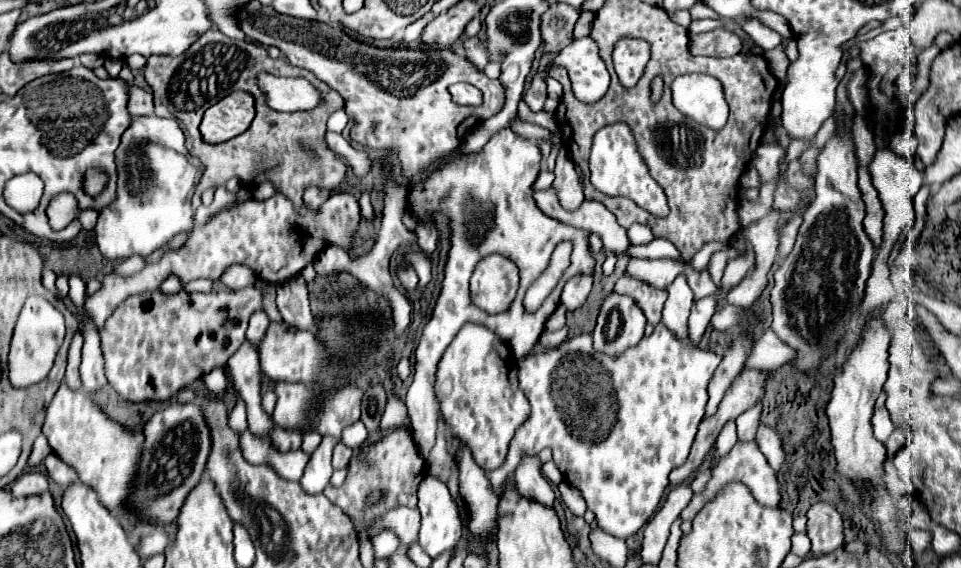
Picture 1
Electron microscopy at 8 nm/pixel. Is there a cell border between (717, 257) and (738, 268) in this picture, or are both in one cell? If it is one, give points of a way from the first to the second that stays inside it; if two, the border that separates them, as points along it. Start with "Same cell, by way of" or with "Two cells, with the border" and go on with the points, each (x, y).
Two cells, with the border (719, 285), (724, 277), (728, 262), (737, 258), (740, 254)

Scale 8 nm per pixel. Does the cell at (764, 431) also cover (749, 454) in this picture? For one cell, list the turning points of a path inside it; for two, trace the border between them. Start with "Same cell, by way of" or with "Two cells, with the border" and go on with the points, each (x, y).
Two cells, with the border (755, 441), (758, 443), (762, 454), (766, 457), (768, 464), (773, 468), (773, 473), (776, 473), (778, 476)

